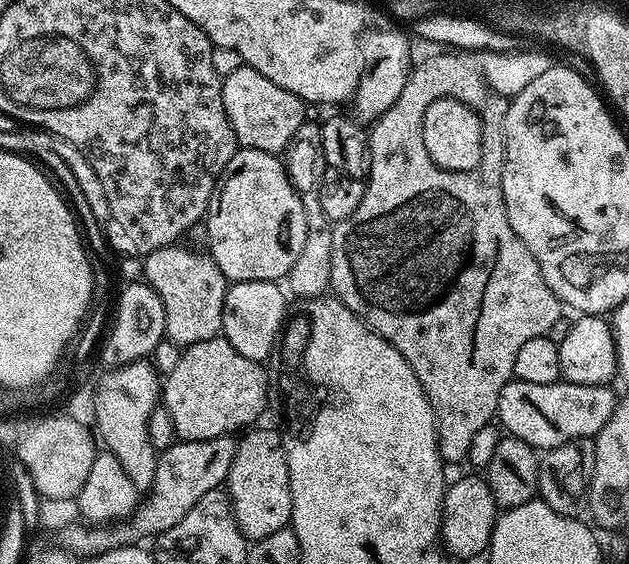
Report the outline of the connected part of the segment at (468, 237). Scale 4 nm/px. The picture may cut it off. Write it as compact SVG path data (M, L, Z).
M442 54L428 58L422 64L412 65L407 86L403 86L403 94L399 94L397 101L378 120L372 121L367 132L369 166L363 202L355 206L355 214L332 225L331 238L332 295L342 300L371 331L378 332L384 340L391 342L391 346L395 346L395 350L403 354L407 366L415 370L435 414L437 445L446 465L457 464L460 460L468 461L475 433L483 430L483 426L494 423L499 394L503 394L503 386L514 379L515 358L519 355L520 348L526 342L531 342L531 338L549 336L563 311L561 300L553 293L551 286L547 286L539 270L539 262L535 262L531 250L523 246L515 230L511 230L511 222L507 222L507 206L503 202L506 97L493 91L474 65L472 68L467 61L460 60L460 55L451 55L455 56Z

